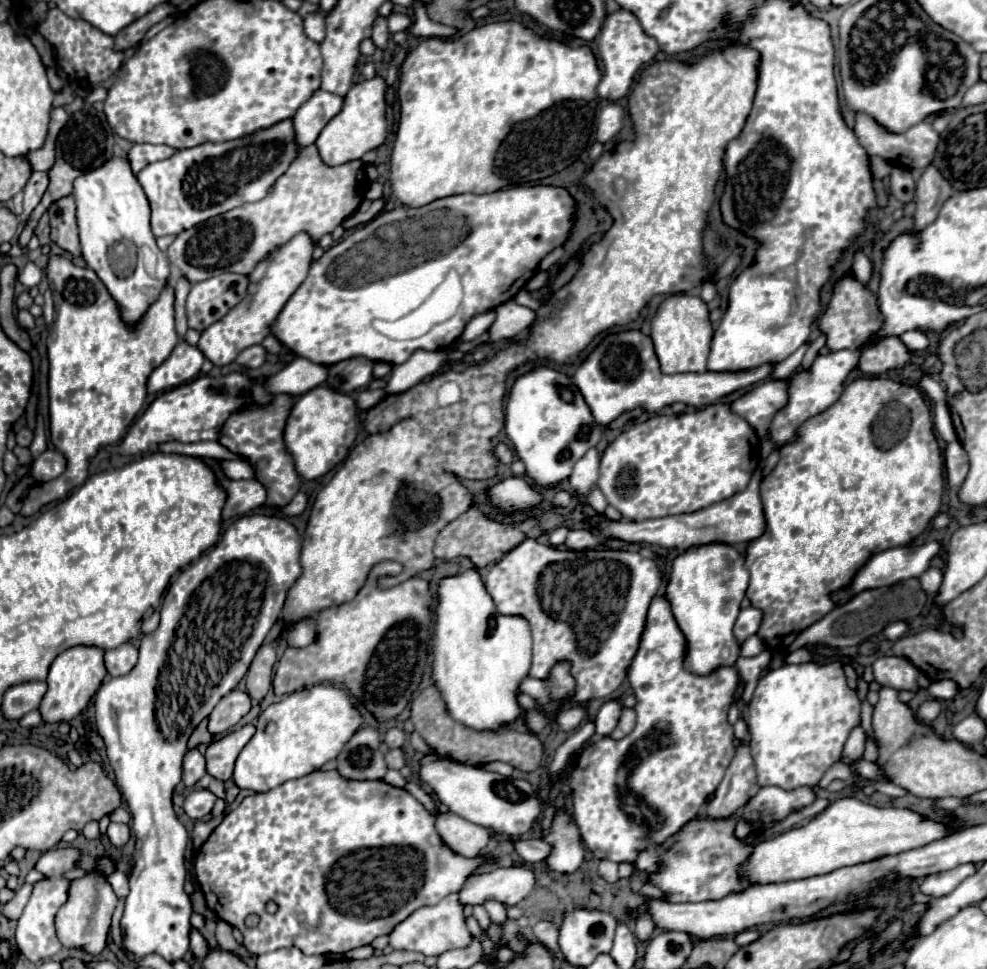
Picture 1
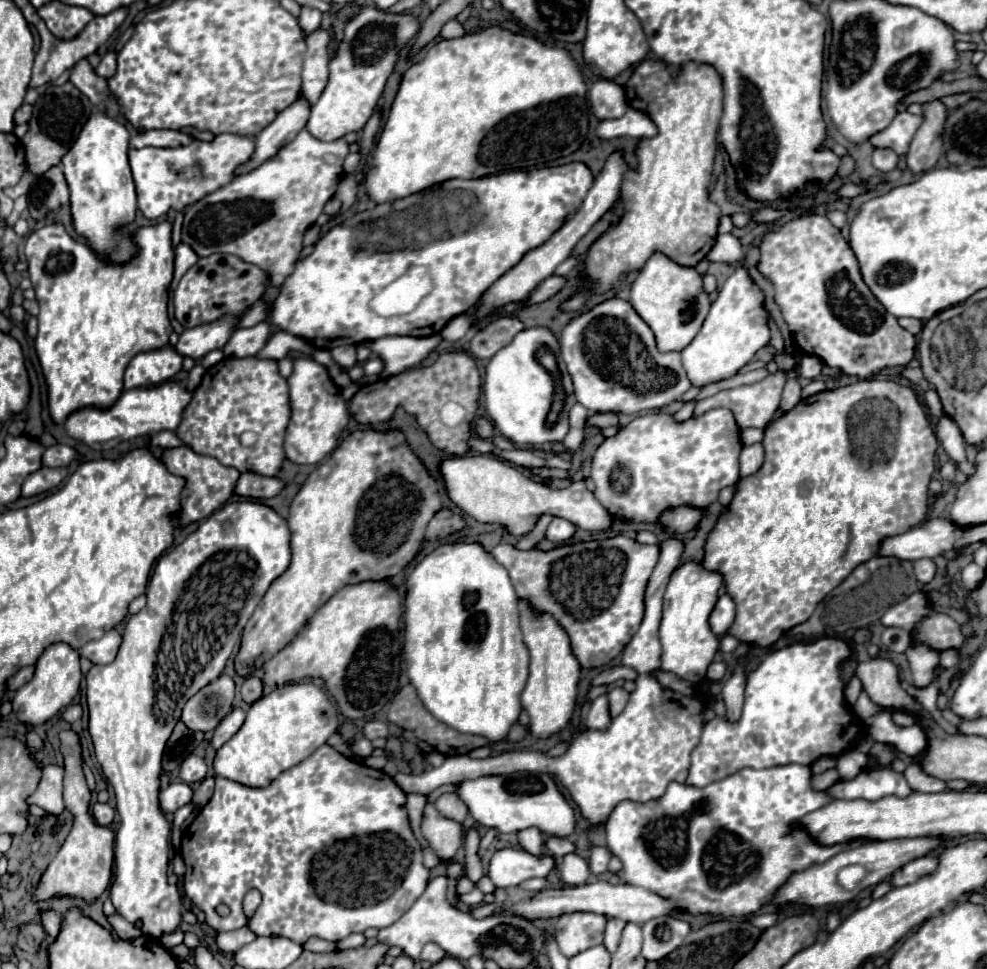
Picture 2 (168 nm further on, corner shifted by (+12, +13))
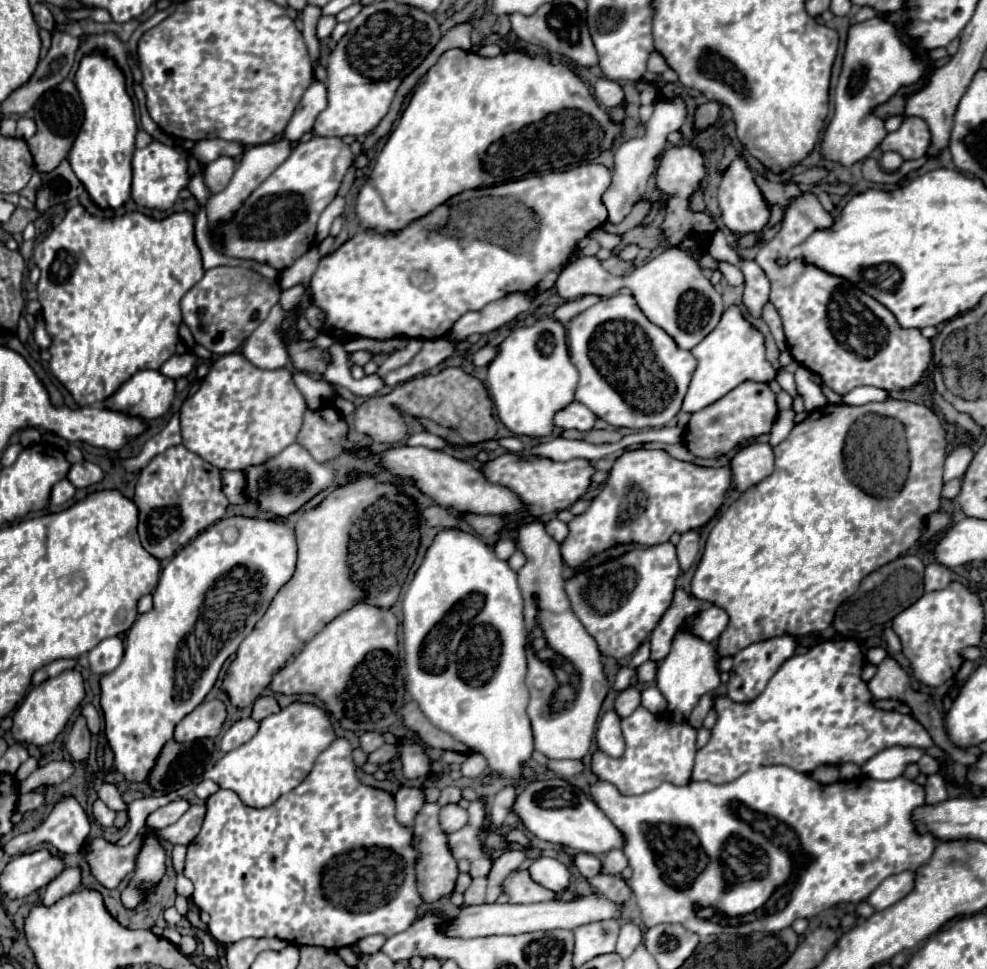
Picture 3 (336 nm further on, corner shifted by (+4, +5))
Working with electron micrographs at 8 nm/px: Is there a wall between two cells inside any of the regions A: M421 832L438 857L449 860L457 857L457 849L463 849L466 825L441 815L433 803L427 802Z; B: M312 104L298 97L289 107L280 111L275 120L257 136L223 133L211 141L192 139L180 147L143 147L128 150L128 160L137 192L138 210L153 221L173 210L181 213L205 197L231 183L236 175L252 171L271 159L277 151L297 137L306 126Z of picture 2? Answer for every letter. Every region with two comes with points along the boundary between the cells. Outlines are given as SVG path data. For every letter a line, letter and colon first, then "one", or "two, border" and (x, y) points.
A: one
B: two, border (255, 136), (254, 151), (235, 171), (236, 174)

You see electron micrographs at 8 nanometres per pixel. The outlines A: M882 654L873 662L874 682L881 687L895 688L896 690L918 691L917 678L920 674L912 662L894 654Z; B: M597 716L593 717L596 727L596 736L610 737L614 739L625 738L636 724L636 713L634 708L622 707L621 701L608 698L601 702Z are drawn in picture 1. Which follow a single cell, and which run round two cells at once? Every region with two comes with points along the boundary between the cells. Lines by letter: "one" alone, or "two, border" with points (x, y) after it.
A: one
B: two, border (622, 707), (618, 722), (610, 736)

